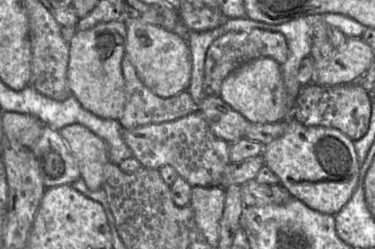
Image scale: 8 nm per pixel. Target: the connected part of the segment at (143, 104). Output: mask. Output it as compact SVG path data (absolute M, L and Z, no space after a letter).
M127 54L122 60L122 71L126 98L124 112L119 122L124 129L174 121L198 110L188 91L169 98L154 94L139 79Z

